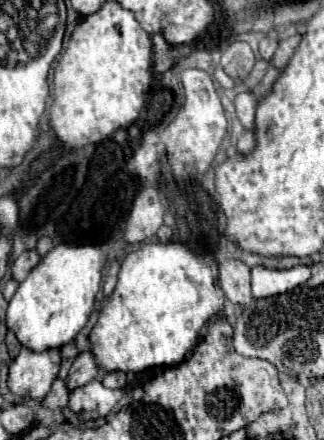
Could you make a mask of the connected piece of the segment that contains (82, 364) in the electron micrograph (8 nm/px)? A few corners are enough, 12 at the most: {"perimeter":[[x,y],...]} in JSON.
{"perimeter":[[84,351],[72,363],[68,389],[98,379],[94,353]]}

